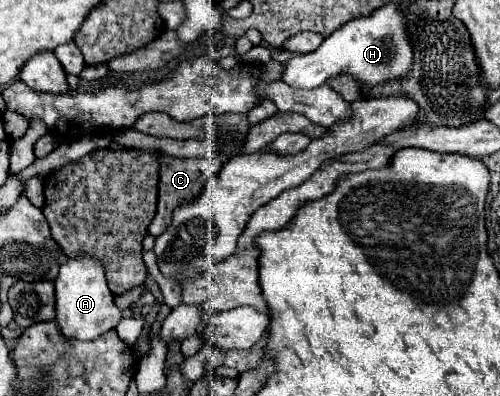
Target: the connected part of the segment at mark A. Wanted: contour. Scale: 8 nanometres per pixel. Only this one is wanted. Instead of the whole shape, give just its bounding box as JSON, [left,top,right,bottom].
[54,257,122,341]

